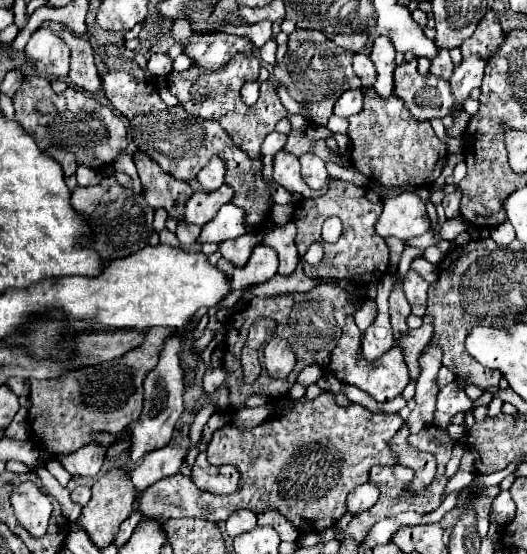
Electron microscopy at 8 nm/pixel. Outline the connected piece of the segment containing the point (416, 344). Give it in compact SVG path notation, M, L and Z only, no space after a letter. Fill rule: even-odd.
M424 318L424 324L416 330L410 330L410 338L402 340L404 358L410 372L410 382L418 382L418 376L422 370L418 364L418 354L424 348L424 340L430 340L430 334L432 334L432 318Z

